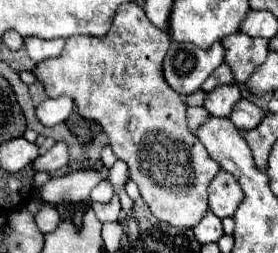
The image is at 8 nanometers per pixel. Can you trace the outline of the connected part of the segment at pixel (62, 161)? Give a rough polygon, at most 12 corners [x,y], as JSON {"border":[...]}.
{"border":[[57,142],[33,162],[33,168],[57,172],[69,164],[69,146]]}

